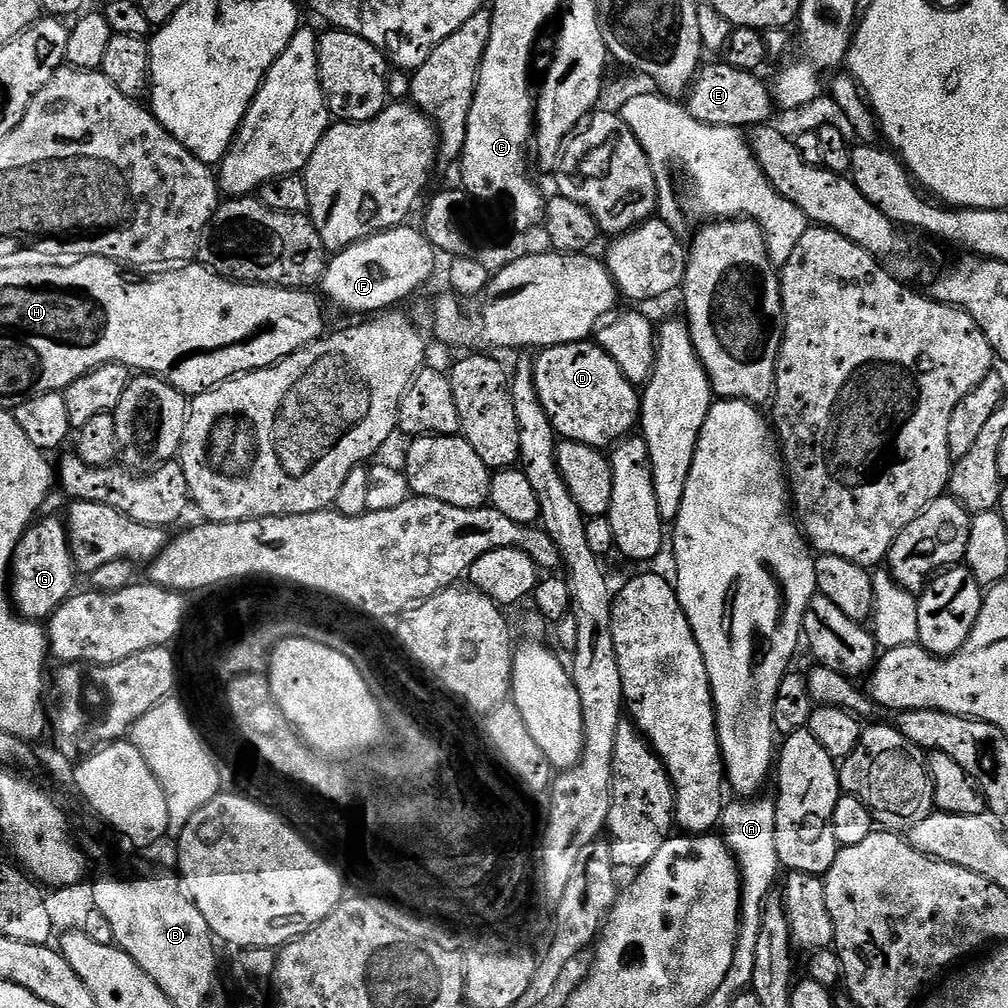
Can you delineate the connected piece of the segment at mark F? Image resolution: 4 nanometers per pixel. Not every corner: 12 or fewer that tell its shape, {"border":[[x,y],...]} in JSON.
{"border":[[419,227],[376,232],[335,253],[329,305],[379,314],[431,278]]}

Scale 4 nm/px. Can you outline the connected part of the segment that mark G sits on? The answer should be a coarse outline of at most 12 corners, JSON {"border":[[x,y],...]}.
{"border":[[37,519],[12,555],[10,599],[47,621],[77,591],[65,521]]}

